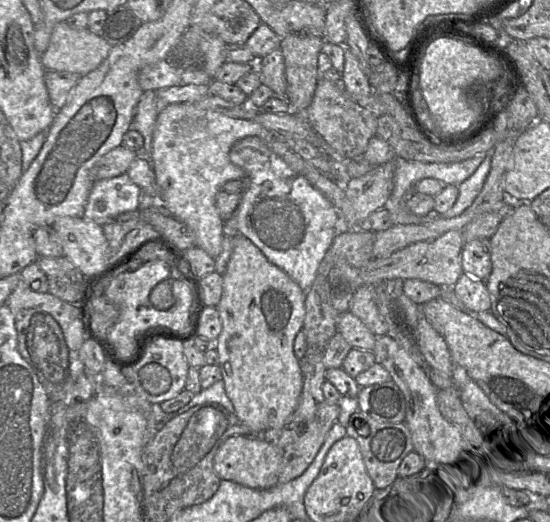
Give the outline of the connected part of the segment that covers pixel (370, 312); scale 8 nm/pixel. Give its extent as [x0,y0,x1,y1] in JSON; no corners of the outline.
[349,285,387,336]

